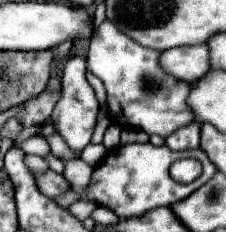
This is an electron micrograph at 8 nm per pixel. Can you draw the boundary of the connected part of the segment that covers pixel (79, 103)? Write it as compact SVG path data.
M72 56L62 72L62 96L58 100L58 106L52 112L52 124L56 128L56 132L66 140L66 144L70 146L70 150L80 152L88 142L90 136L94 132L94 124L96 124L96 116L98 116L98 100L96 94L92 90L92 86L88 84L86 76L86 60L82 56Z

